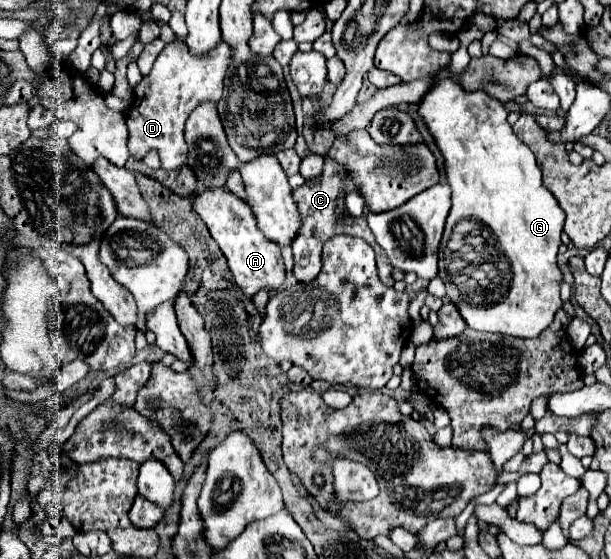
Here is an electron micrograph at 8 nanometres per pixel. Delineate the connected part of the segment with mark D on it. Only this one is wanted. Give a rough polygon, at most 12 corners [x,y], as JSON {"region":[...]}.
{"region":[[177,39],[133,89],[129,153],[187,161],[183,129],[219,101],[233,49],[193,55]]}

